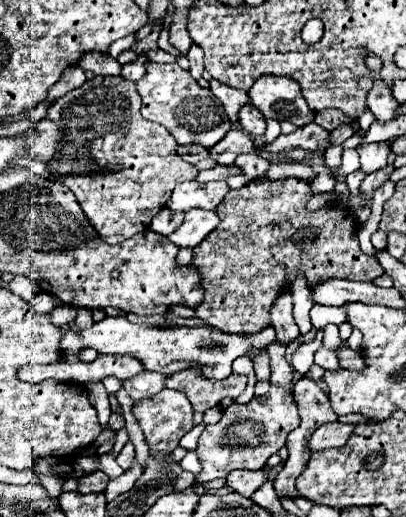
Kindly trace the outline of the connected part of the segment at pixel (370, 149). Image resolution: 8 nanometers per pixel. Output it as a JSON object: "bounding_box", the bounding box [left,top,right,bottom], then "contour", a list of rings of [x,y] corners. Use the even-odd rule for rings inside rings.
{"bounding_box":[356,141,390,173],"contour":[[[382,141],[382,143],[370,143],[370,145],[358,145],[356,147],[360,161],[362,161],[362,169],[366,173],[372,173],[380,167],[384,167],[388,163],[388,155],[390,155],[390,143]]]}

